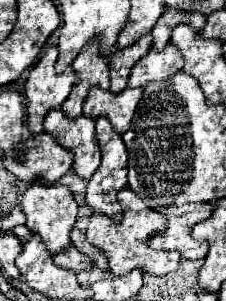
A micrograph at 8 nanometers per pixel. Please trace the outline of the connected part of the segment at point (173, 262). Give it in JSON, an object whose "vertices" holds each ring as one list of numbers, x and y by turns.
{"vertices":[[123,188,121,190,121,202,123,202,123,218,119,222,113,222,113,218,101,214,101,212,93,212,93,216,89,218,89,226,87,226,87,238,89,242,93,242,93,246,101,248,109,260,109,270,113,274,127,274,133,268,141,268,143,272,149,272,153,276,165,276,169,272,173,272,179,266,181,254,177,254,175,250,171,252,159,252,149,248,149,238,161,230,165,230,167,218,161,212,155,212,151,208,145,206,143,200,139,200,139,196,135,192,131,192,131,188]]}

